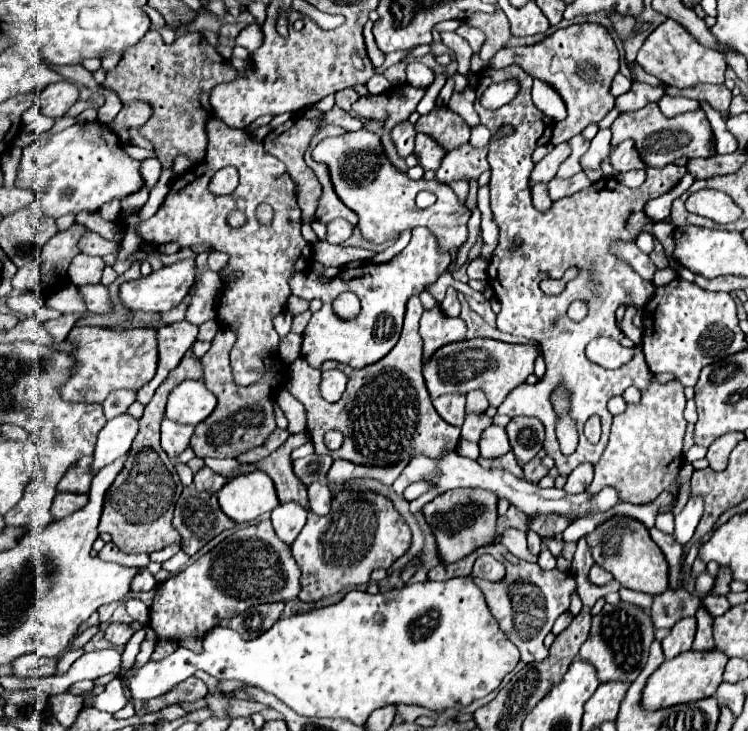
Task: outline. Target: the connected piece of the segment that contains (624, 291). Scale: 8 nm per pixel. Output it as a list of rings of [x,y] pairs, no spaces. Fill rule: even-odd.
[[[507,66],[501,70],[485,68],[481,76],[487,76],[491,82],[517,78],[521,82],[521,92],[509,104],[487,110],[479,102],[475,102],[475,110],[481,118],[481,124],[491,130],[489,140],[489,164],[491,164],[491,210],[493,220],[499,226],[499,244],[487,268],[487,282],[493,288],[495,296],[501,302],[501,312],[497,314],[497,328],[501,332],[509,332],[515,336],[523,336],[535,340],[543,348],[547,372],[537,384],[521,384],[519,388],[511,390],[503,404],[497,408],[497,414],[507,416],[535,416],[545,426],[545,442],[543,450],[547,456],[555,460],[555,466],[561,476],[569,476],[583,462],[599,462],[607,442],[609,442],[609,428],[613,414],[607,410],[607,402],[623,394],[629,386],[637,386],[643,390],[647,382],[651,382],[652,373],[645,361],[644,355],[633,357],[629,364],[619,369],[609,370],[593,364],[585,356],[585,346],[599,338],[609,336],[613,340],[623,340],[623,332],[615,322],[615,310],[619,304],[633,304],[643,308],[653,294],[653,284],[645,282],[635,274],[625,262],[617,260],[609,254],[609,244],[615,238],[621,240],[635,240],[641,230],[647,230],[663,240],[663,248],[669,256],[673,270],[679,266],[671,252],[673,252],[673,224],[669,222],[651,222],[643,206],[665,192],[669,192],[685,174],[685,166],[669,164],[667,168],[647,168],[647,178],[639,188],[627,188],[619,184],[615,178],[601,178],[599,182],[591,184],[587,190],[581,190],[575,196],[563,198],[551,206],[549,212],[541,214],[531,204],[531,190],[529,190],[529,172],[533,170],[531,154],[537,146],[543,146],[551,140],[553,120],[547,118],[531,100],[531,82],[533,78],[521,66]],[[503,124],[513,126],[513,134],[499,136],[499,128]],[[519,238],[521,246],[513,248],[513,240]],[[569,266],[579,266],[581,272],[575,280],[567,282],[565,290],[559,296],[545,296],[539,290],[539,282],[545,278],[563,278]],[[573,300],[587,300],[589,314],[581,322],[573,322],[567,316],[567,308]],[[555,386],[563,386],[569,392],[569,416],[577,426],[579,432],[579,446],[571,456],[563,456],[559,450],[559,440],[555,434],[555,418],[551,418],[551,392]],[[599,414],[603,424],[603,434],[599,444],[589,444],[583,436],[583,424],[589,416]]]

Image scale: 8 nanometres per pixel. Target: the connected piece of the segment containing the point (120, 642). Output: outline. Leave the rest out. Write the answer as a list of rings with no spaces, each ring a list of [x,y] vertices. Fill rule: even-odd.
[[[109,624],[109,628],[105,630],[105,638],[117,648],[123,648],[131,636],[133,630],[127,624]]]

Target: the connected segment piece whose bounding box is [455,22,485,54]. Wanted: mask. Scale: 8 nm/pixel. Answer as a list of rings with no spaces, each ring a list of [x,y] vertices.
[[[463,22],[457,30],[455,30],[459,36],[463,36],[469,44],[471,44],[471,48],[473,48],[473,52],[477,54],[479,52],[479,48],[481,48],[481,44],[485,42],[485,34],[481,32],[481,30],[477,30],[477,28],[473,28],[473,26],[469,26],[467,22]]]

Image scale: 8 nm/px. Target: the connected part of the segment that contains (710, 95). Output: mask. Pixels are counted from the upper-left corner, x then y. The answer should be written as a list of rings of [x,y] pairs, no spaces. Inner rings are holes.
[[[663,86],[665,92],[669,96],[685,96],[685,98],[693,98],[699,102],[709,102],[715,110],[719,110],[723,116],[727,116],[729,112],[729,104],[731,104],[731,90],[727,90],[725,86],[695,86],[695,88],[671,88],[671,86]]]

